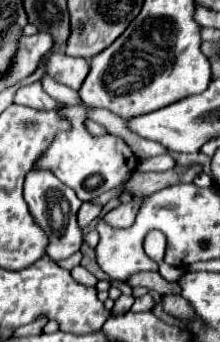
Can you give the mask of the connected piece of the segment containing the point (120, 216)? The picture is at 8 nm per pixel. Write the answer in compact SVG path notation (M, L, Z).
M134 195L126 203L120 203L116 209L112 209L110 213L104 215L104 221L112 227L130 227L138 215L138 207L142 205L142 199L144 197Z

